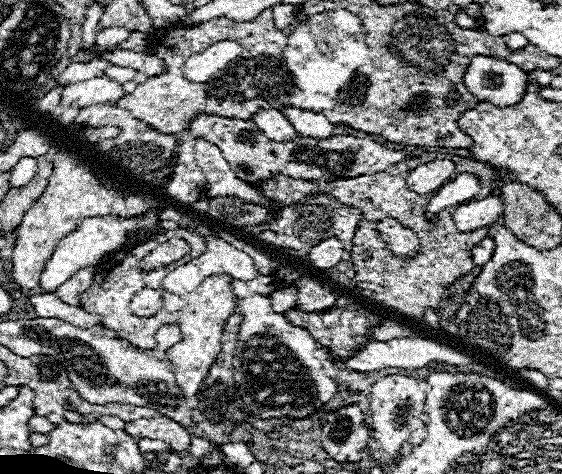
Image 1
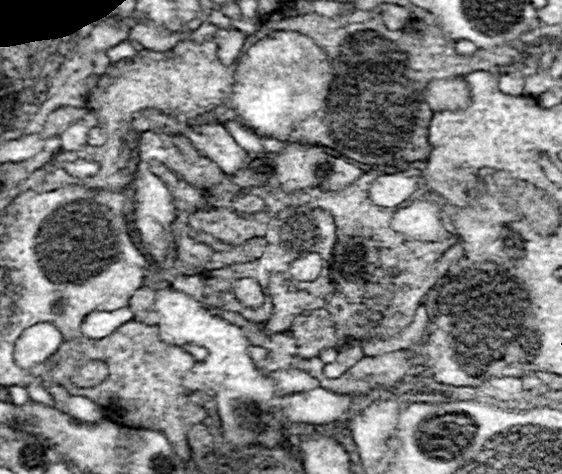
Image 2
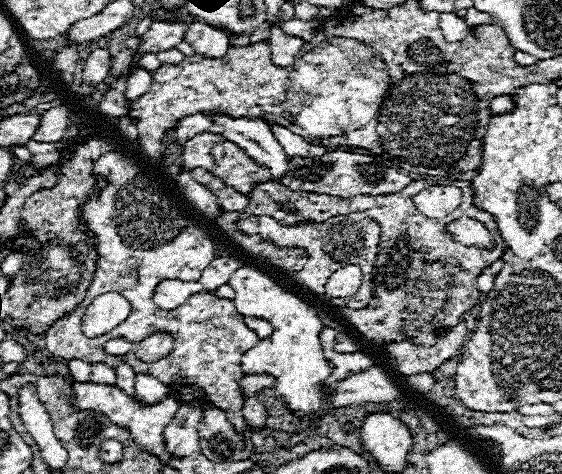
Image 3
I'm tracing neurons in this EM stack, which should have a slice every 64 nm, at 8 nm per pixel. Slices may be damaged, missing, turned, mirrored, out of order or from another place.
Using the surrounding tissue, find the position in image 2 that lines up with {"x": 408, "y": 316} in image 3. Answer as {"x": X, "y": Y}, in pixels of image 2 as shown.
{"x": 368, "y": 301}

